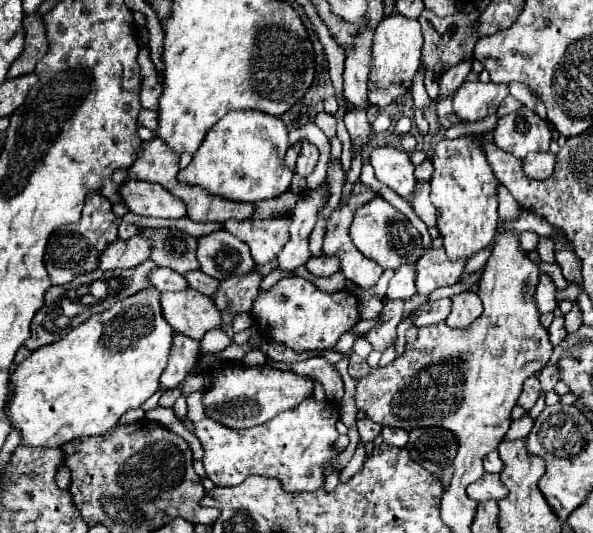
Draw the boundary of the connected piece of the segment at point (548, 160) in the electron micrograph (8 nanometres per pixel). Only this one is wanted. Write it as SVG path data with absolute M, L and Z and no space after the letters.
M533 153L523 159L523 171L531 179L549 179L555 167L555 155L553 153Z

